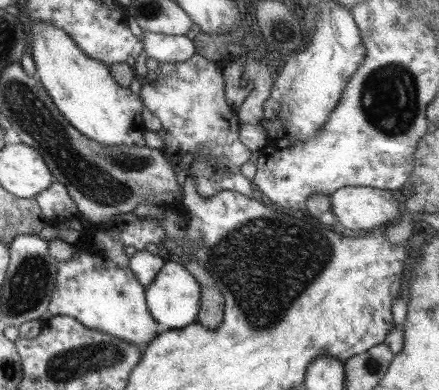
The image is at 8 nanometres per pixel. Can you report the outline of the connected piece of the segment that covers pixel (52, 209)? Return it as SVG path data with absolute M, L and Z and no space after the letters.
M54 180L46 191L42 191L35 197L35 200L49 223L63 222L79 217L76 203L70 197L66 186L59 181Z

